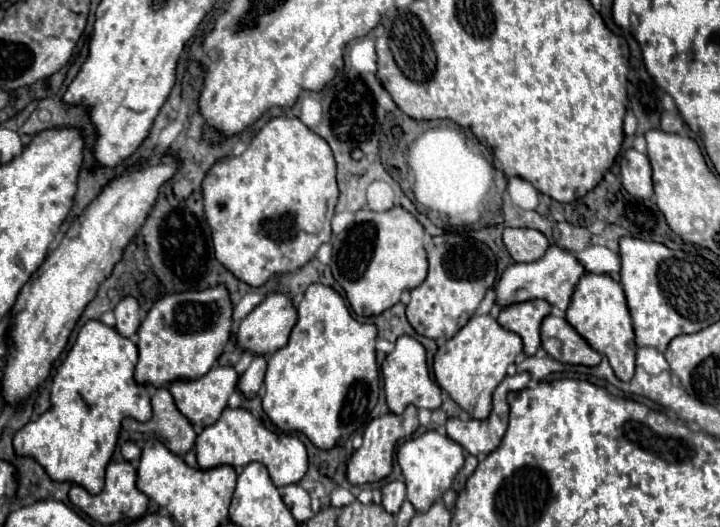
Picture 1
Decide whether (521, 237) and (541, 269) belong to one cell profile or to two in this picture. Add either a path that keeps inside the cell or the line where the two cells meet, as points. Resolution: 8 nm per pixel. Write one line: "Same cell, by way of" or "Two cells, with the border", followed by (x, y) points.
Two cells, with the border (514, 262), (535, 262), (546, 253), (546, 250), (551, 245)

